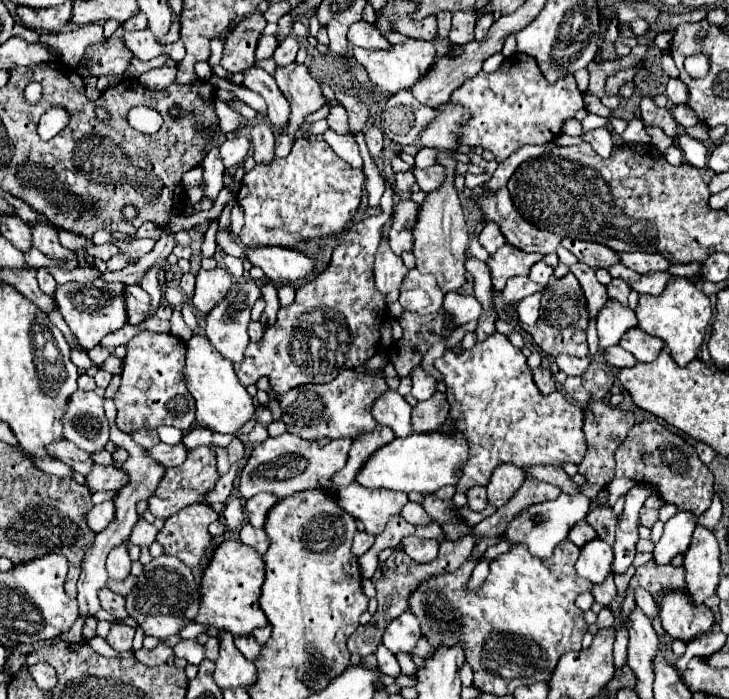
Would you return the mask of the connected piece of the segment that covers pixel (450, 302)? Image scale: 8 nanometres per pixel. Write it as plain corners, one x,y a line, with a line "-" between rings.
459,292
445,294
443,312
449,312
455,316
455,324
467,324
471,320
477,320
483,314
483,306
475,296
465,296

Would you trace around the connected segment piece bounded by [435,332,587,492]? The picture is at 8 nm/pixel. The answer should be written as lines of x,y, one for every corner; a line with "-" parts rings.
493,332
487,340
483,340
481,344
475,344
471,350
465,350
461,352
459,356
455,352
445,352
439,360
435,360
435,368
445,376
445,384
447,384
447,398
449,398
449,404
451,404
451,416
447,420
447,424
441,428
441,430
461,430
469,444
471,444
471,458
467,460
467,464
463,466
463,474
461,474
461,480
457,482
457,492
467,492
469,488
473,486
485,486
491,478
491,472
503,464
503,462
511,462
519,468
529,468
529,466
539,466
539,464
553,464
553,466
561,466
561,464
579,464
583,460
583,456
587,454
587,442
585,442
585,434
583,434
583,410
575,404
571,404
569,400
565,400
565,396
561,392
553,392
549,396
543,396
539,394
539,390
535,390
535,382
533,382
533,376
531,376
531,370
525,362
525,356
519,348
515,348
511,344
511,340
499,332

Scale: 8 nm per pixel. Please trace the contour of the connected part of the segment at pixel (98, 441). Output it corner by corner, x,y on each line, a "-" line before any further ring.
75,392
63,416
63,436
81,450
97,454
109,442
109,422
103,410
103,398
95,392

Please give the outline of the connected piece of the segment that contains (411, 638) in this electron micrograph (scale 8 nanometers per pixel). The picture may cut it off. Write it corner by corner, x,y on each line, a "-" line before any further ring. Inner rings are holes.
405,612
399,618
395,618
393,622
389,622
389,626
383,634
383,644
393,654
411,652
417,646
421,636
423,634
419,632
419,620
411,612

